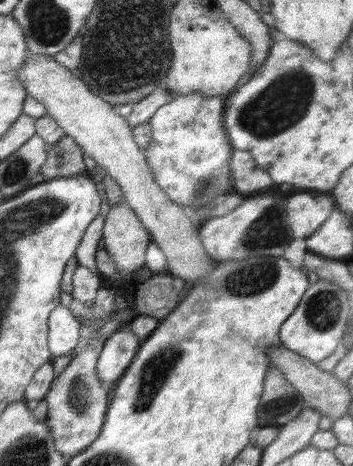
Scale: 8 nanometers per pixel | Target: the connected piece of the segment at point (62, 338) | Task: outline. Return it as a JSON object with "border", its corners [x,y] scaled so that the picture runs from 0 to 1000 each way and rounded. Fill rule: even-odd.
{"border":[[[187,646],[144,670],[144,755],[156,755],[156,768],[190,764],[212,751],[227,704],[229,695],[193,665]]]}

